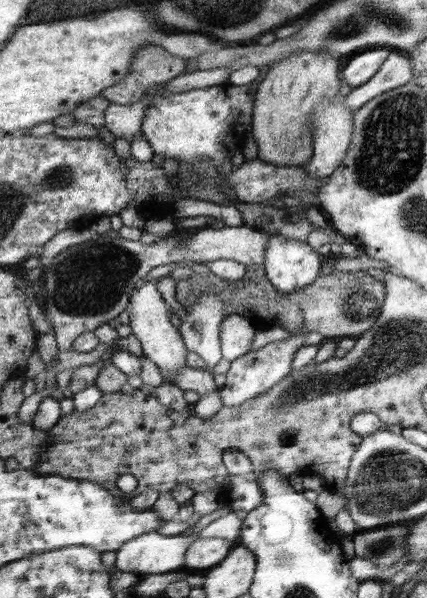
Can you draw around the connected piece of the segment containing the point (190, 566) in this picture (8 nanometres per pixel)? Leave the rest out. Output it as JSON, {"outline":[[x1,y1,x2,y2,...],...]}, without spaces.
{"outline":[[199,538,187,549,183,570,204,573,226,560,236,543,225,538]]}

